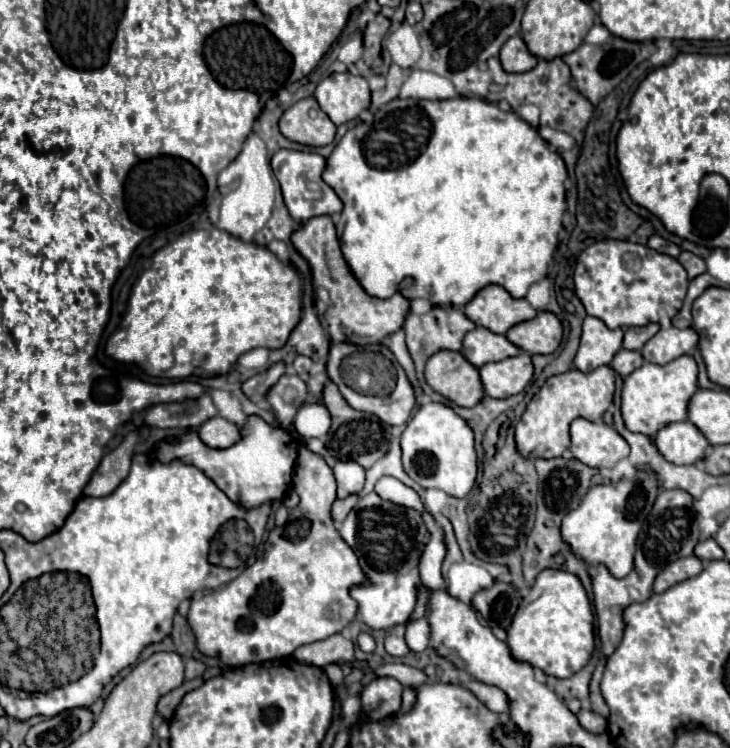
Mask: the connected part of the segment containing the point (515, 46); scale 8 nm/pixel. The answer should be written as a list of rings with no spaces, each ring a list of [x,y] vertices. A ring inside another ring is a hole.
[[[516,34],[512,36],[500,50],[500,62],[502,62],[502,68],[510,74],[522,74],[522,72],[528,72],[536,66],[536,58],[528,52],[524,40]]]

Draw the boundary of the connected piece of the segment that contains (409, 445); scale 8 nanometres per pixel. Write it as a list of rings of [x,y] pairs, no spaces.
[[[424,404],[402,432],[402,464],[406,474],[422,488],[438,488],[450,496],[462,498],[470,492],[476,480],[474,434],[452,408],[444,404]]]

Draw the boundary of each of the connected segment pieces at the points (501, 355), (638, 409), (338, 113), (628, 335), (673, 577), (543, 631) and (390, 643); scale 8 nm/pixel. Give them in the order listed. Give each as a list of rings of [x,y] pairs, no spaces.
[[[474,328],[464,336],[462,356],[476,368],[488,362],[500,362],[510,356],[518,356],[520,348],[512,346],[506,336],[492,334],[488,328]]]
[[[680,356],[666,366],[656,366],[650,362],[644,362],[638,370],[634,370],[628,378],[624,378],[624,388],[622,388],[622,418],[624,424],[630,432],[640,432],[650,438],[654,434],[674,422],[684,422],[686,420],[686,406],[690,396],[698,390],[698,368],[694,358],[690,356]]]
[[[348,72],[330,74],[324,78],[316,86],[314,98],[322,112],[326,112],[336,126],[354,120],[362,110],[370,106],[370,90],[366,80]]]
[[[658,324],[640,326],[640,328],[628,328],[624,332],[624,348],[626,350],[640,350],[658,330],[660,330]]]
[[[688,556],[688,558],[680,558],[672,564],[668,564],[654,580],[652,592],[664,592],[670,586],[674,586],[676,582],[682,582],[686,578],[692,578],[696,574],[702,572],[702,562],[696,556]]]
[[[542,570],[512,618],[506,644],[514,660],[540,668],[554,678],[570,678],[588,662],[594,650],[592,630],[592,606],[580,580],[564,570]]]
[[[396,626],[386,634],[384,646],[392,656],[404,656],[410,652],[410,648],[406,646],[405,632],[406,626]]]

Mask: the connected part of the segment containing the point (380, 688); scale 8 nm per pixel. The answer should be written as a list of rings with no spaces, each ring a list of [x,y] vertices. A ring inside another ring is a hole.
[[[376,678],[360,694],[362,722],[376,722],[398,712],[404,686],[394,678]]]

